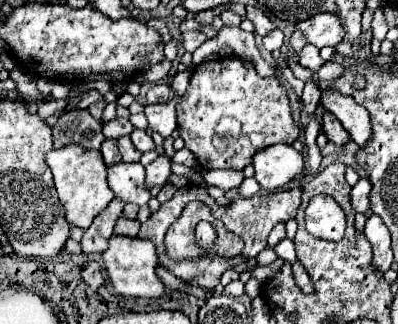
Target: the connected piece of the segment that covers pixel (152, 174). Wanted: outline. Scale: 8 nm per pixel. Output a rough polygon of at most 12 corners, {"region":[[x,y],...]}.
{"region":[[159,155],[145,167],[147,189],[165,185],[171,177],[171,159]]}

